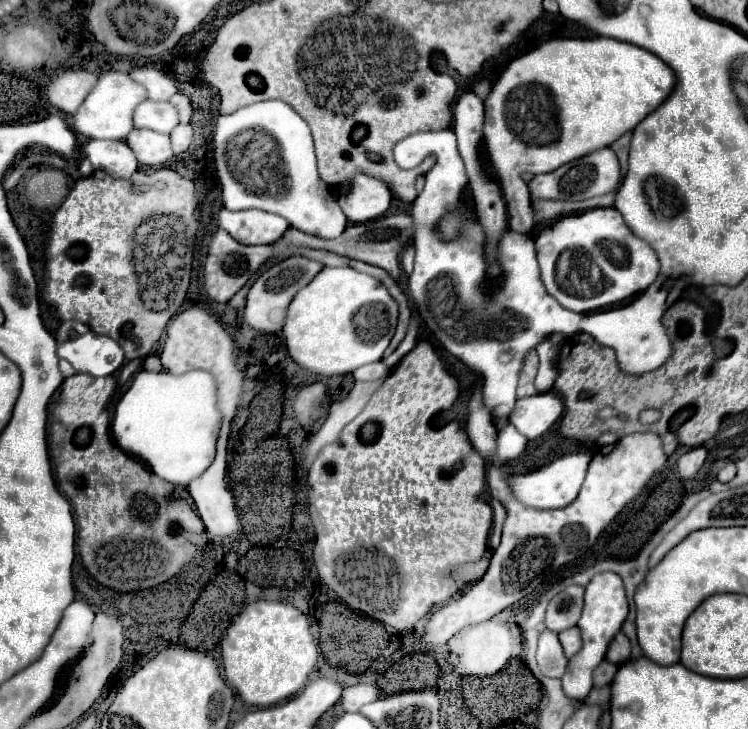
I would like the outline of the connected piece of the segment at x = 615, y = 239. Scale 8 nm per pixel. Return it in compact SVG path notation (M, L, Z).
M616 208L568 214L536 234L536 252L546 292L572 312L596 312L642 294L660 272L654 248L632 234Z

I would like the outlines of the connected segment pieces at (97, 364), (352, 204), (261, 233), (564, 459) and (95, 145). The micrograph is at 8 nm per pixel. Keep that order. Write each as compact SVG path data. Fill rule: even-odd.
M94 332L60 342L58 356L68 360L76 372L86 372L92 376L114 374L126 362L124 350L116 340Z
M356 176L348 188L344 190L344 196L340 194L338 204L344 206L344 214L350 222L362 222L362 220L374 220L382 216L392 202L392 192L382 180L376 180L372 176Z
M224 208L218 214L218 224L242 244L274 244L290 228L286 218L264 210L230 212Z
M568 454L568 456L560 456L554 462L542 466L540 470L526 474L526 476L514 476L514 480L510 480L510 486L514 486L514 496L518 496L518 500L522 500L526 506L534 506L534 508L564 508L568 504L574 502L574 498L578 496L584 476L586 476L586 468L588 468L590 456L588 454Z
M88 140L82 148L82 154L92 162L94 170L106 170L114 178L130 178L138 168L138 160L124 140Z

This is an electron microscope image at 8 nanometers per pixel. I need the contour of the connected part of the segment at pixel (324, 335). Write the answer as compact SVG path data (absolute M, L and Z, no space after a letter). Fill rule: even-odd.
M326 266L290 302L282 336L290 356L302 368L320 376L338 376L382 360L396 322L398 302L380 280L354 268Z

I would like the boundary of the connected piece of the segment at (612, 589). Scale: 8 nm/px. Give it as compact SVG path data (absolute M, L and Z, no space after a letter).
M600 572L596 574L590 584L586 586L586 596L584 596L584 612L578 622L578 628L582 630L582 640L584 646L582 650L570 658L568 668L562 676L562 688L564 694L574 700L574 702L584 702L590 688L592 688L592 672L594 668L604 660L608 642L614 638L614 634L620 630L622 622L628 616L628 600L626 600L626 590L624 582L616 572Z

